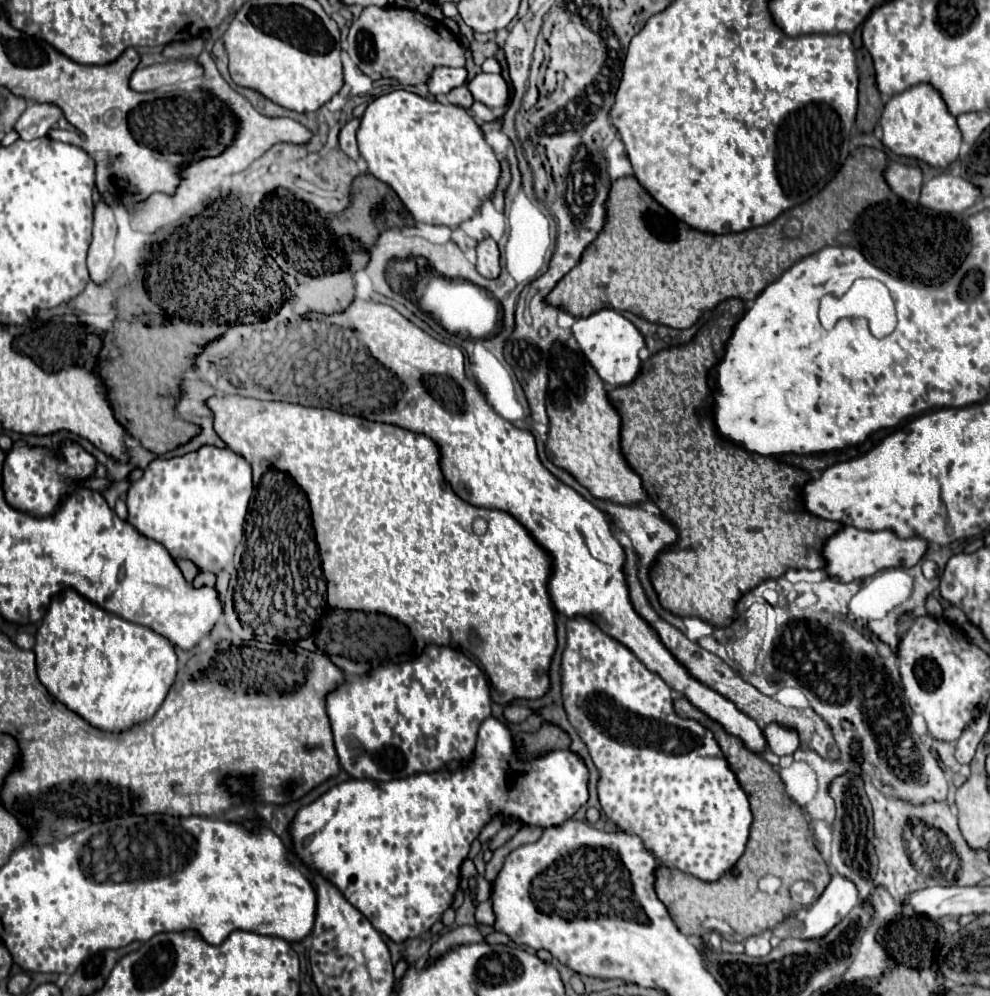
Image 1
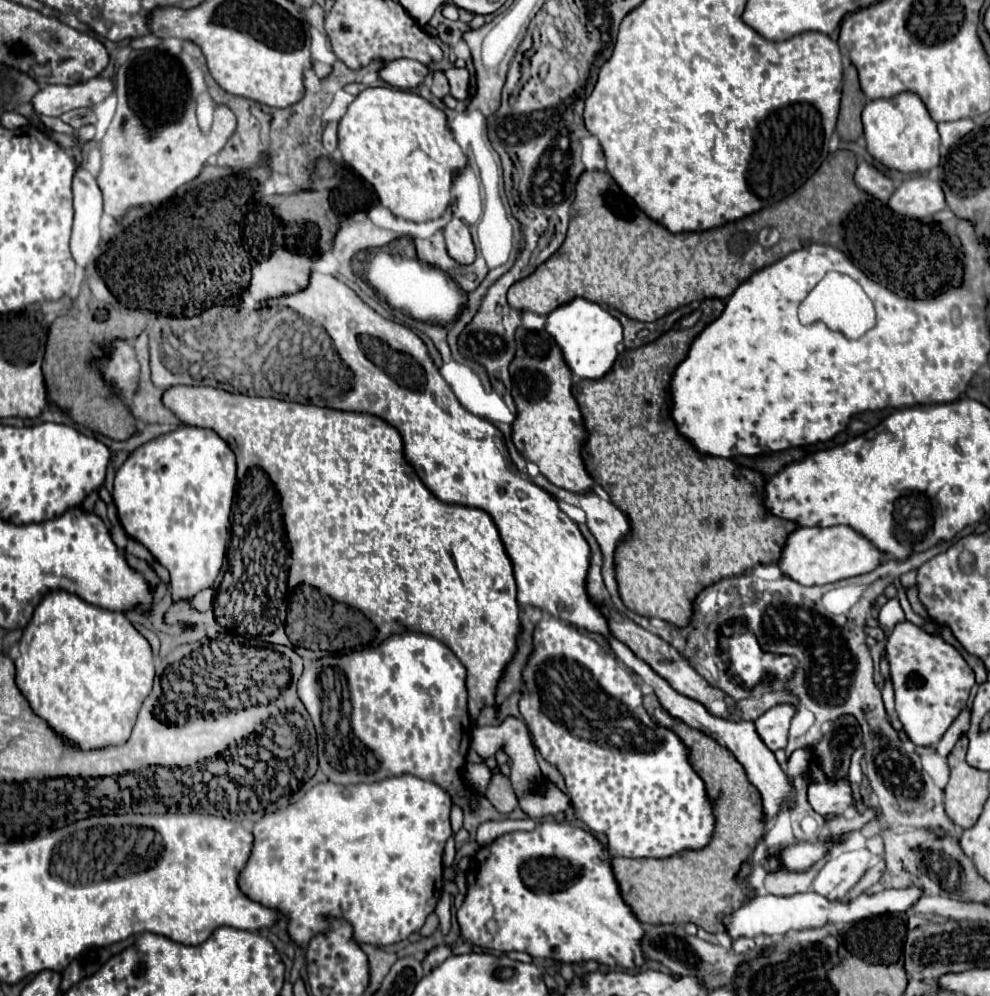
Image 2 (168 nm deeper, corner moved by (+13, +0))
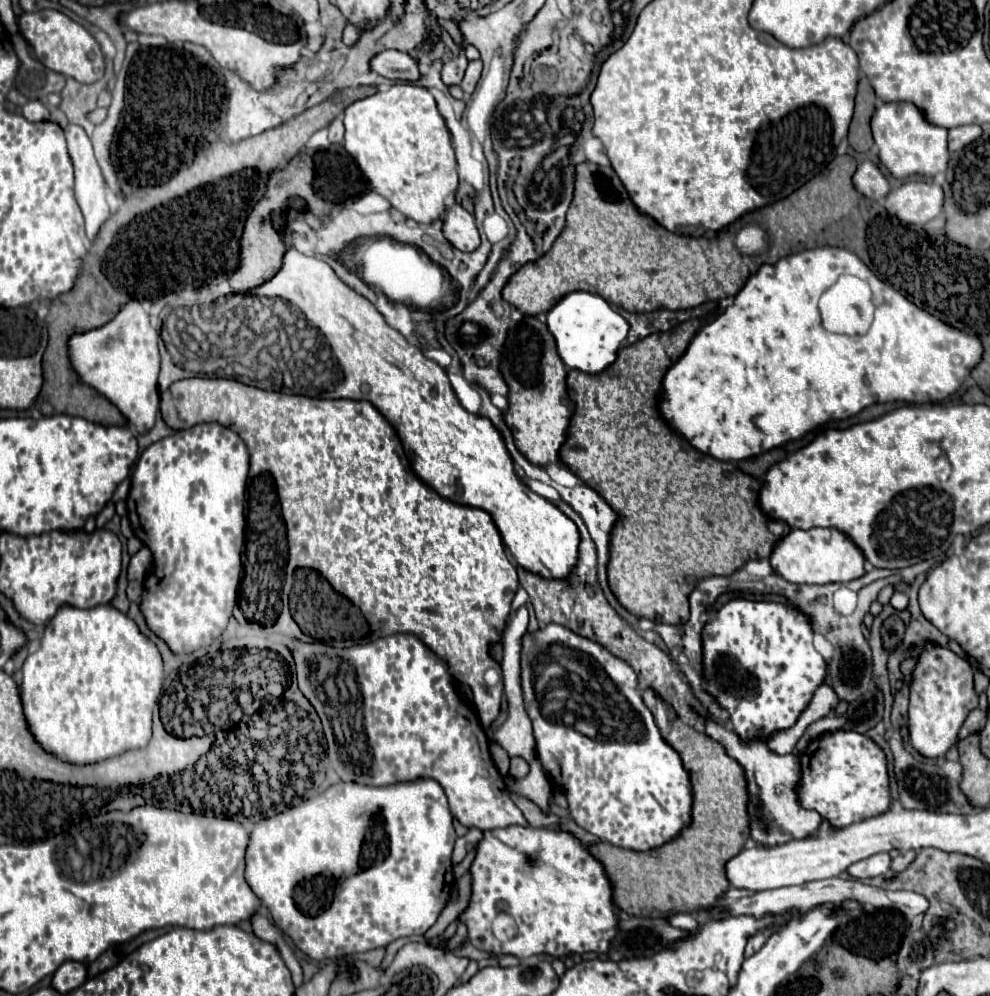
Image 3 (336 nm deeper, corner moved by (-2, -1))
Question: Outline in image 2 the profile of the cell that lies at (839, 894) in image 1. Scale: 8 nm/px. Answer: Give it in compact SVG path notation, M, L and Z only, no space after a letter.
M867 807L862 814L856 814L851 820L846 819L843 815L835 816L837 817L837 835L829 835L829 837L840 838L842 845L835 843L829 852L827 852L826 855L829 855L829 859L821 867L821 871L817 871L817 877L813 881L813 891L815 893L825 895L825 899L843 899L847 895L847 891L863 877L863 873L867 871L869 861L873 857L871 857L871 851L869 849L864 849L866 838L861 830L875 816L875 807Z

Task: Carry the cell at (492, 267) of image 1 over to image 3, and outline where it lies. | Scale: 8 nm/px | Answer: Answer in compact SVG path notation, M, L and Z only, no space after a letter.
M450 202L446 206L442 234L452 246L456 246L462 252L472 252L480 246L480 236L478 236L478 230L476 230L474 216L468 214L456 202Z

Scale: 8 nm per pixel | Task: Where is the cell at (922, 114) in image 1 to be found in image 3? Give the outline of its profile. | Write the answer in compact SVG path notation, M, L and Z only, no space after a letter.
M890 102L878 106L872 116L872 134L880 150L878 158L894 178L908 178L912 174L932 178L938 172L944 172L948 166L948 130L932 126L924 118L924 114L910 102Z

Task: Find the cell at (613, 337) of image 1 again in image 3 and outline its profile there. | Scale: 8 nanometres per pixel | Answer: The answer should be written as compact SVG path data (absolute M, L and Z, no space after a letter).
M570 292L568 296L562 296L546 312L546 326L556 340L556 350L564 366L588 374L598 374L616 360L616 352L626 340L630 328L628 322L614 312L602 296L590 292Z

